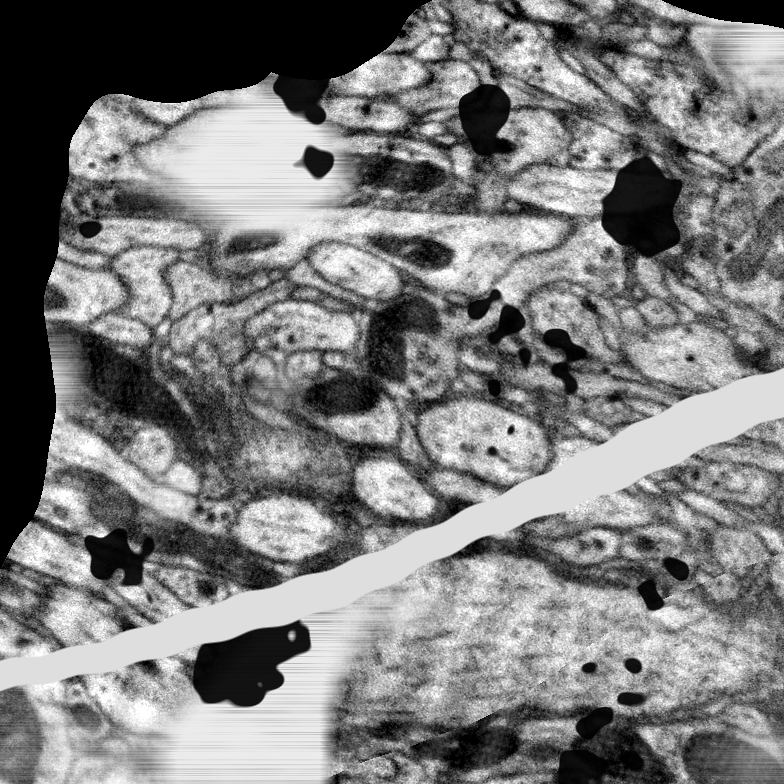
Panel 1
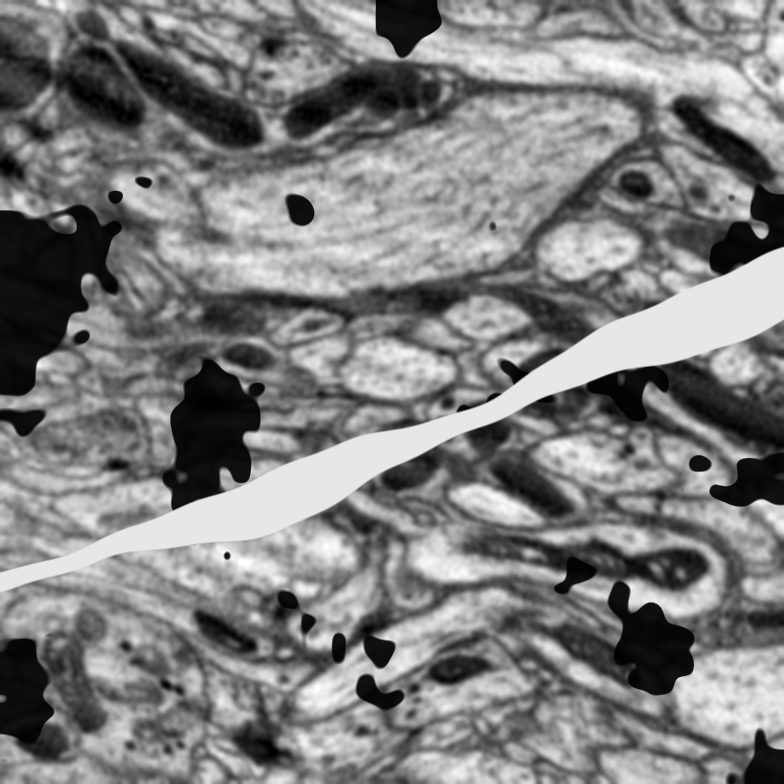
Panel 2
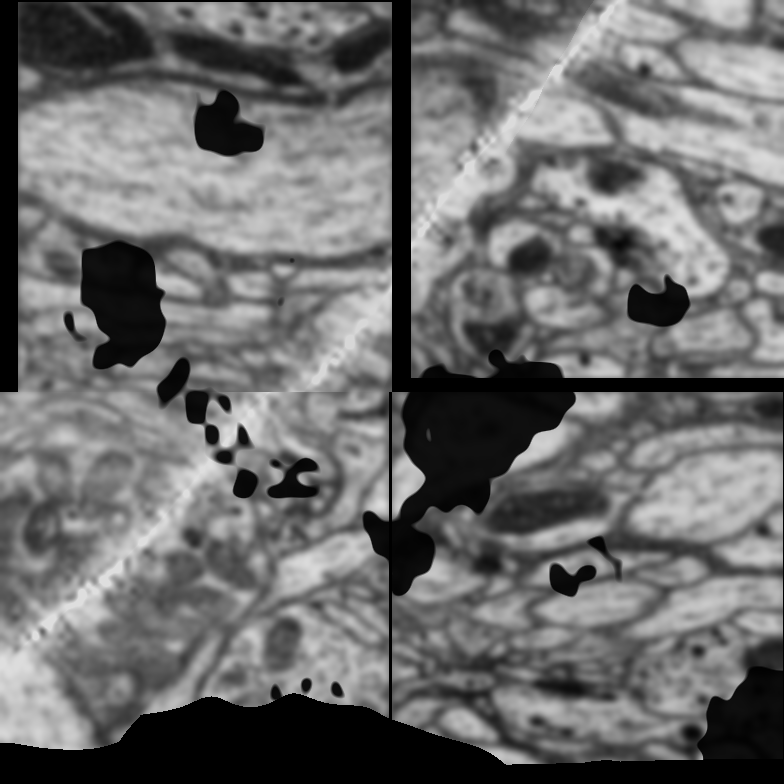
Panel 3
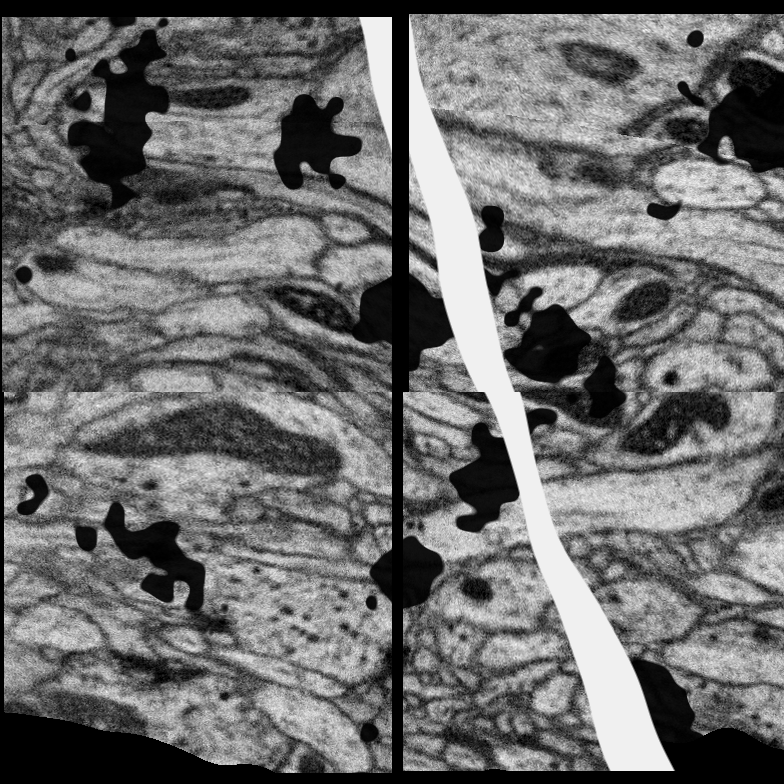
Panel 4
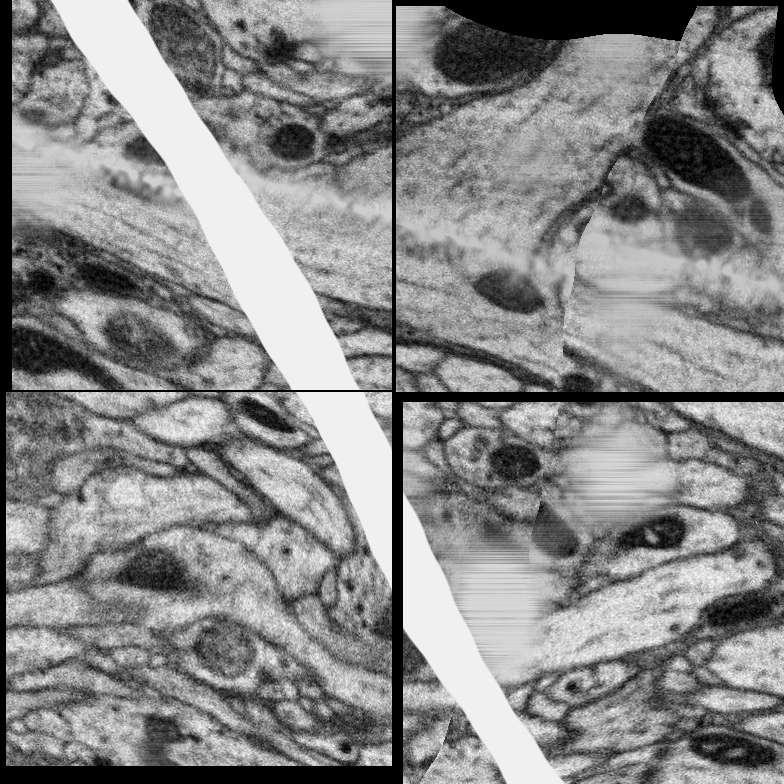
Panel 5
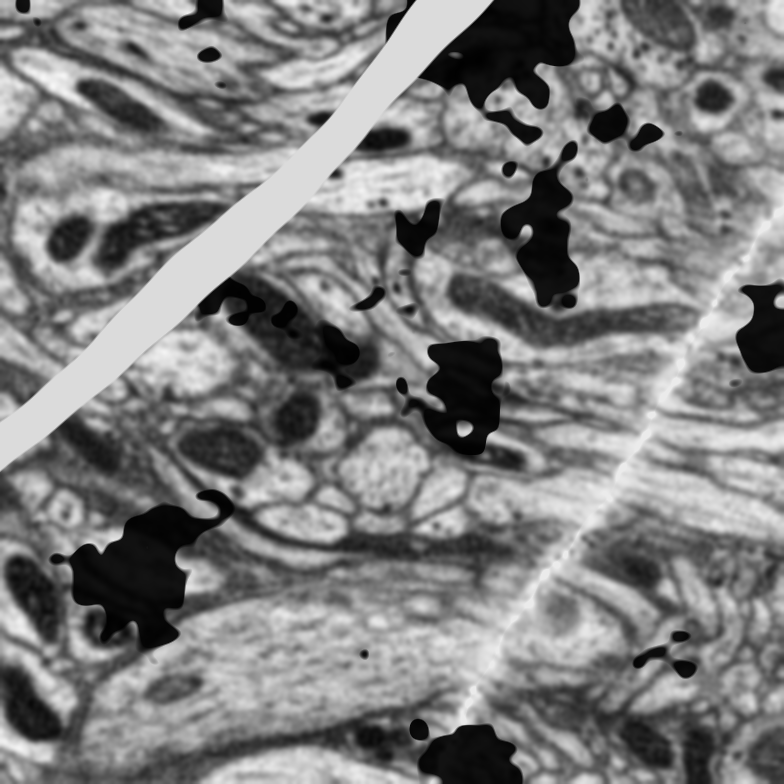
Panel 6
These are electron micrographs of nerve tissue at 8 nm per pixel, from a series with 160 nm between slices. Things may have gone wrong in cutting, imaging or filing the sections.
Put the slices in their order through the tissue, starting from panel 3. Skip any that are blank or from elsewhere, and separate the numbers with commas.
3, 1, 2, 6, 4, 5

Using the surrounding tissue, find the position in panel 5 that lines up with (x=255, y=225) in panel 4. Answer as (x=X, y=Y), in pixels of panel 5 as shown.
(x=185, y=343)

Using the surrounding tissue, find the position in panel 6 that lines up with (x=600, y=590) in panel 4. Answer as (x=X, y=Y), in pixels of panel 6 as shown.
(x=167, y=78)

